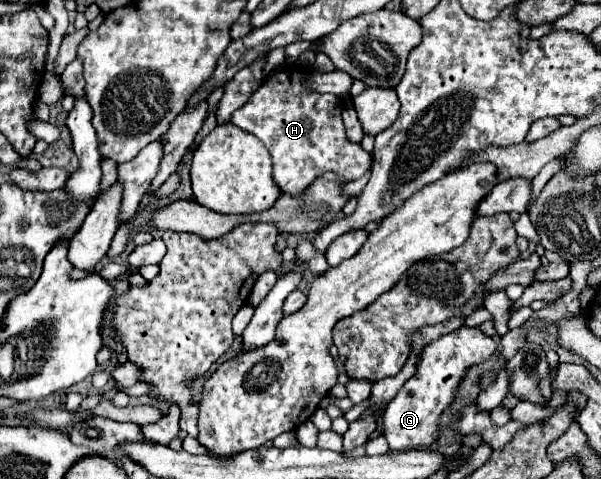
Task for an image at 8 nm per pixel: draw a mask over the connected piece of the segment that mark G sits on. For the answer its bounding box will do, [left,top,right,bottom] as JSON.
[383,328,497,450]

